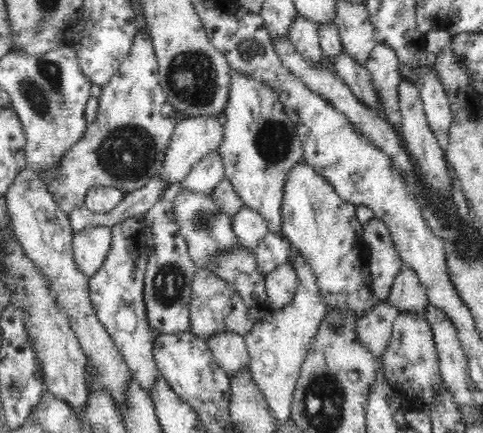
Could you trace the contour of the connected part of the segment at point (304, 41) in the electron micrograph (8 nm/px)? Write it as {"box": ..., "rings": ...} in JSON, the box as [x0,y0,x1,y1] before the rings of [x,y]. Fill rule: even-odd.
{"box":[288,13,324,64],"rings":[[[298,13],[293,25],[290,25],[288,37],[292,45],[302,53],[302,57],[310,63],[320,64],[324,58],[321,44],[319,43],[318,27],[306,17]]]}

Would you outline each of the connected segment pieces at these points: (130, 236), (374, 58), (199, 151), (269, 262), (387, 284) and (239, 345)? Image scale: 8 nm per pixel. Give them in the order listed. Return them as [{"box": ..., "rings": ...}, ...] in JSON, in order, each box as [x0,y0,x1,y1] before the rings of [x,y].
[{"box":[89,214,159,393],"rings":[[[144,214],[132,216],[112,226],[110,250],[104,264],[89,278],[89,287],[90,300],[98,320],[113,338],[116,348],[129,366],[133,380],[150,393],[158,380],[159,370],[153,358],[152,329],[143,301],[149,256],[145,229]]]},{"box":[365,43,402,118],"rings":[[[377,43],[365,64],[372,78],[372,85],[378,93],[384,118],[399,111],[398,86],[402,80],[398,70],[397,54],[385,44]]]},{"box":[158,116,224,190],"rings":[[[194,116],[180,117],[180,122],[174,127],[174,132],[169,148],[166,152],[166,161],[158,177],[166,181],[166,190],[168,187],[179,186],[179,182],[191,171],[193,166],[209,156],[212,152],[219,151],[219,147],[224,139],[223,120],[215,116]]]},{"box":[254,232,291,276],"rings":[[[269,232],[254,250],[258,271],[266,276],[279,264],[288,262],[291,249],[291,242],[284,235]]]},{"box":[362,217,403,301],"rings":[[[374,217],[362,229],[364,242],[370,251],[367,266],[370,267],[371,291],[376,298],[386,301],[403,260],[392,242],[388,226],[382,220]]]},{"box":[207,332,250,377],"rings":[[[217,332],[207,338],[207,347],[213,358],[229,377],[248,369],[250,354],[245,337],[234,332]]]}]

